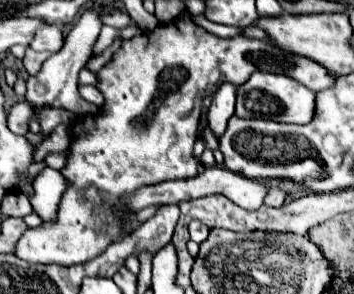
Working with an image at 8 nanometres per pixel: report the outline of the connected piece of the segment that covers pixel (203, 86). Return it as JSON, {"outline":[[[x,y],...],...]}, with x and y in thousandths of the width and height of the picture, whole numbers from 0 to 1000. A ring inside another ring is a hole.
{"outline":[[[534,61],[489,68],[483,82],[449,82],[427,109],[398,109],[364,136],[347,136],[347,156],[319,184],[319,197],[274,245],[274,306],[291,320],[297,347],[274,388],[246,388],[223,401],[201,435],[201,497],[189,524],[189,558],[172,592],[189,612],[189,646],[167,687],[167,728],[150,755],[121,755],[105,776],[82,776],[48,830],[48,871],[88,898],[167,898],[206,905],[263,884],[319,823],[336,823],[347,803],[347,769],[359,748],[381,748],[370,721],[336,721],[325,701],[342,694],[353,667],[370,667],[404,633],[432,633],[466,612],[545,605],[562,592],[556,544],[545,531],[545,490],[556,476],[556,415],[568,395],[568,361],[579,327],[607,320],[630,279],[686,286],[720,238],[811,252],[873,306],[901,313],[941,286],[941,259],[884,204],[856,204],[845,190],[811,190],[766,163],[743,136],[703,136],[686,122],[664,129],[613,129],[551,88]],[[285,701],[308,701],[308,762],[291,769],[291,741],[274,735]]]}

